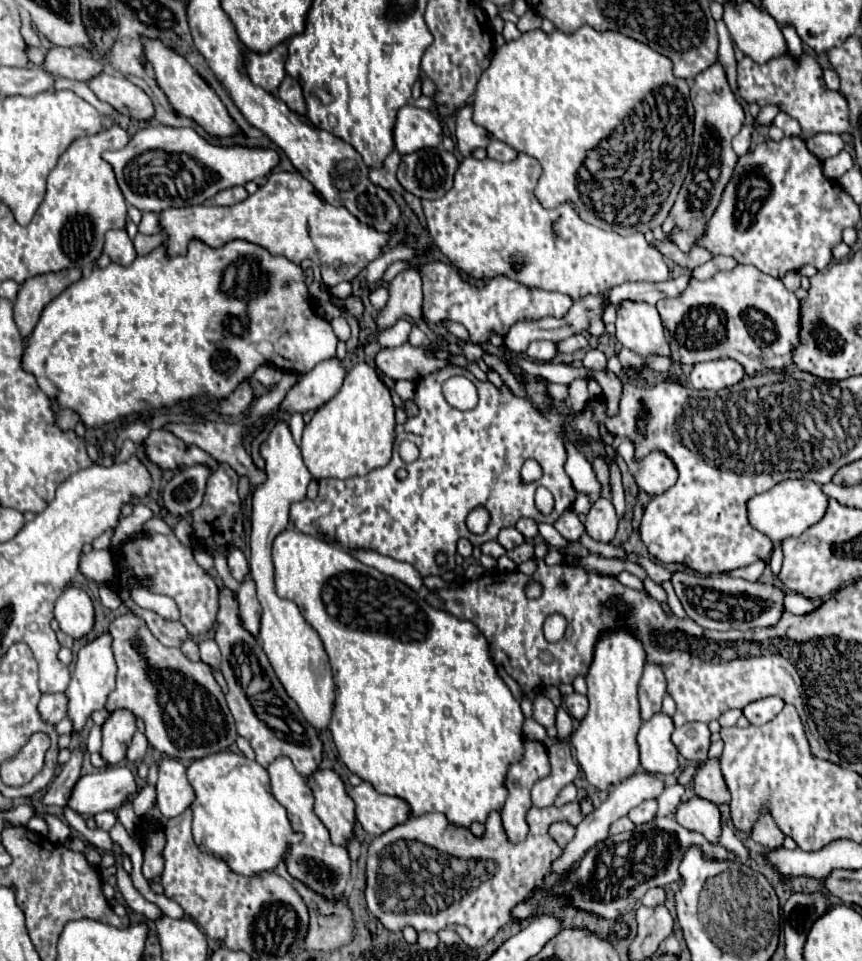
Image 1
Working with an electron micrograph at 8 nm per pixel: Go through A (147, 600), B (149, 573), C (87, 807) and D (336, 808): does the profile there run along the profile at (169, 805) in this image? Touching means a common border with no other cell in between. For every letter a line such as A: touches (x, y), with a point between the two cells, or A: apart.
A: apart
B: apart
C: apart
D: apart

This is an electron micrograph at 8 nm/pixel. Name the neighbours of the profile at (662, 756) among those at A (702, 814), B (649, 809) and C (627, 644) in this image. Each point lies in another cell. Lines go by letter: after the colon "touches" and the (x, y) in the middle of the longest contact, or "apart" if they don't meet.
A: apart
B: apart
C: touches (637, 746)

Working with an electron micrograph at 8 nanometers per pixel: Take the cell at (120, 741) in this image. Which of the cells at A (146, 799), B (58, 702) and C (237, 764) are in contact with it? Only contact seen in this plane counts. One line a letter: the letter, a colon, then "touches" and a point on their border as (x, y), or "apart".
A: apart
B: apart
C: apart

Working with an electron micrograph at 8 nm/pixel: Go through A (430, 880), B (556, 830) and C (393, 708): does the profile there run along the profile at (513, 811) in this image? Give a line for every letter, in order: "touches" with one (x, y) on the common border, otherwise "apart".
A: touches (506, 832)
B: apart
C: touches (507, 773)

